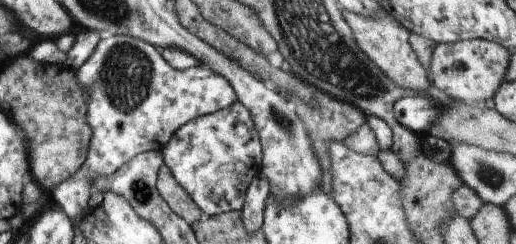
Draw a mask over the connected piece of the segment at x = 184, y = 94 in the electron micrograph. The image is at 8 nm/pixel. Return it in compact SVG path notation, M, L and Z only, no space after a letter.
M115 34L100 38L86 62L77 68L75 77L87 94L86 122L91 128L90 142L85 161L79 170L52 190L56 206L66 213L72 224L89 210L87 200L93 191L91 177L110 176L133 156L146 151L162 150L183 124L199 116L220 111L237 100L230 83L206 65L173 69L160 54L160 49L154 45L125 34Z

